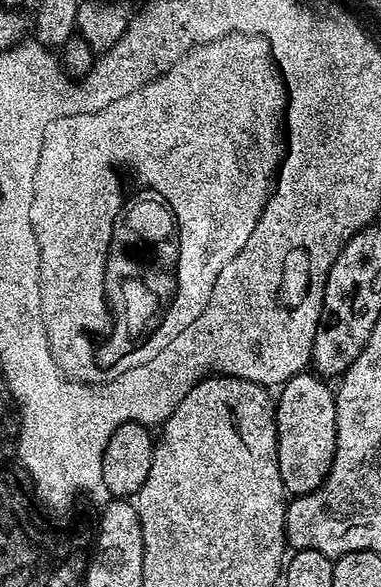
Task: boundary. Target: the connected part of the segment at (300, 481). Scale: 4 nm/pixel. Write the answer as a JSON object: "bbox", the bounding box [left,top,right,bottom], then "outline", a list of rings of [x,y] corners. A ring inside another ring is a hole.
{"bbox":[274,373,337,496],"outline":[[[314,373],[294,375],[283,384],[274,400],[275,424],[279,434],[277,465],[281,469],[281,481],[288,496],[308,495],[316,491],[327,480],[331,472],[335,446],[337,445],[337,417],[335,416],[335,391],[327,388],[322,378]]]}

